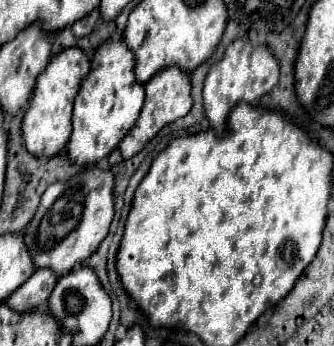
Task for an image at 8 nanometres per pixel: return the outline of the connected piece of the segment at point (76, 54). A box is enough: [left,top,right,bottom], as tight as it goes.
[21,48,89,156]

